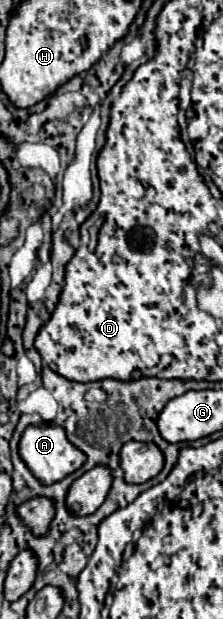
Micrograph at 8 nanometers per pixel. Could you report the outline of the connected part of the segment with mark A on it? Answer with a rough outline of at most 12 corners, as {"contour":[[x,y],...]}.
{"contour":[[63,427],[25,429],[19,453],[41,483],[85,463]]}

